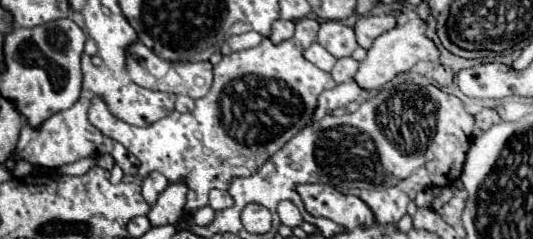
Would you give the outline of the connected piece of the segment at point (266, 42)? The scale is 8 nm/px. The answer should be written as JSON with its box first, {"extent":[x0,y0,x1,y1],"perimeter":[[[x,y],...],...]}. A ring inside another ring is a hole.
{"extent":[89,17,335,215],"perimeter":[[[305,17],[295,23],[295,35],[279,45],[265,37],[253,49],[225,55],[213,67],[215,81],[211,91],[197,99],[197,107],[189,113],[173,111],[153,125],[135,127],[117,119],[101,97],[93,97],[89,121],[141,161],[141,177],[151,171],[163,173],[169,181],[183,177],[189,187],[185,213],[193,215],[207,205],[211,189],[227,189],[233,177],[253,175],[265,159],[307,127],[319,93],[335,87],[329,73],[317,69],[301,55],[317,39],[317,29],[319,23],[313,17]],[[203,147],[213,149],[213,155],[205,155]],[[235,157],[251,159],[235,161]]]}

